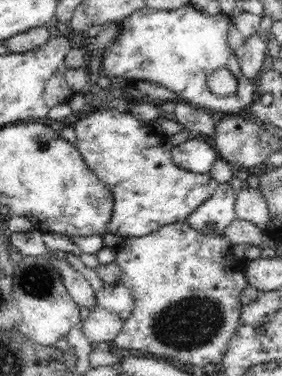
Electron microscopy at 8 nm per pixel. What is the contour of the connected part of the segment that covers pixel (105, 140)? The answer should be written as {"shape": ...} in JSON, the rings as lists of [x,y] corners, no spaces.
{"shape":[[[97,105],[96,109],[93,110],[91,114],[88,113],[88,116],[84,116],[84,118],[79,119],[73,128],[77,136],[77,141],[74,144],[76,145],[76,149],[80,151],[80,155],[82,155],[82,158],[86,161],[88,167],[96,174],[96,176],[98,176],[98,179],[108,187],[108,190],[110,190],[114,197],[112,218],[110,218],[110,222],[108,222],[107,232],[117,234],[118,236],[122,236],[124,238],[136,238],[146,236],[148,233],[154,232],[167,224],[184,223],[186,222],[188,215],[192,214],[199,204],[202,204],[205,200],[208,200],[219,186],[216,180],[212,179],[209,172],[188,172],[188,170],[184,170],[183,168],[176,166],[176,163],[171,159],[171,150],[173,145],[170,143],[169,138],[157,129],[156,124],[138,120],[129,112],[123,113],[118,110],[118,108],[111,108],[109,110],[107,107]]]}

